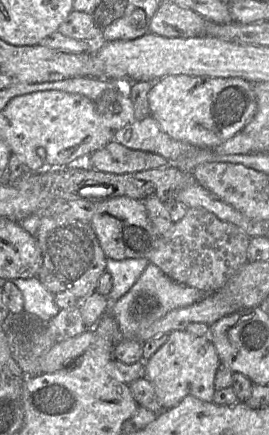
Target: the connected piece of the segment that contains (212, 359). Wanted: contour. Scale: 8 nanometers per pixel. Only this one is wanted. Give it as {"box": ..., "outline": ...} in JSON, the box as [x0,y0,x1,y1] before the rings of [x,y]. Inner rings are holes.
{"box":[144,331,220,410],"outline":[[[172,331],[167,341],[144,363],[145,377],[154,387],[162,410],[168,410],[186,396],[193,396],[204,402],[212,402],[216,391],[215,375],[220,360],[213,343],[189,332]]]}

